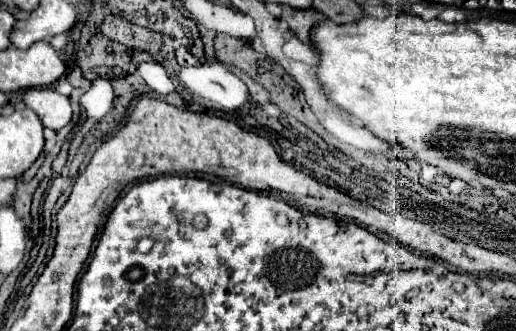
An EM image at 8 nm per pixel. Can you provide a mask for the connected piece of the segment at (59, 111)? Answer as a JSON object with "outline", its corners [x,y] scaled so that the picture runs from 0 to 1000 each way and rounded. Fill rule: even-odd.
{"outline":[[[62,266],[47,284],[47,314],[74,344],[81,375],[97,393],[116,393],[140,363],[136,302],[109,272]]]}

